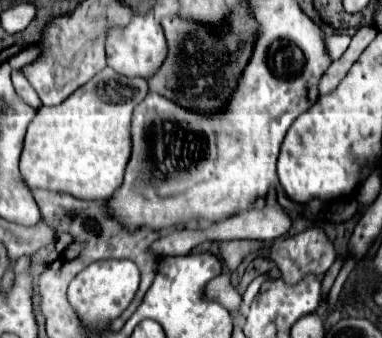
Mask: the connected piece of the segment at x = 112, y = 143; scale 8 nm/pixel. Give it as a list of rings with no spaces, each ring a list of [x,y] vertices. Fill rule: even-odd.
[[[101,70],[87,86],[75,90],[59,106],[43,106],[27,128],[21,152],[21,176],[33,188],[67,192],[83,200],[107,200],[123,184],[123,174],[131,156],[131,118],[133,110],[147,96],[147,82],[143,78],[127,78],[115,70]]]

